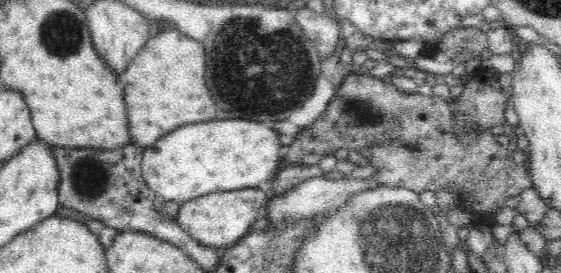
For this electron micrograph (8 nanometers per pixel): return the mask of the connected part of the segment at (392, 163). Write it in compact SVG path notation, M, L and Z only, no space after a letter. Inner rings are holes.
M348 73L342 79L334 97L329 99L326 112L306 128L300 128L296 133L292 147L286 156L279 161L280 167L302 165L311 166L319 163L324 155L334 154L338 149L353 149L370 161L375 172L370 176L380 186L404 187L418 195L424 191L434 193L441 189L458 186L462 192L468 192L470 197L464 197L461 202L470 206L472 214L478 216L479 224L489 226L494 224L494 217L505 206L506 200L518 196L526 188L532 188L532 180L525 165L518 165L511 156L508 147L498 143L496 136L485 131L472 132L464 137L454 136L453 117L450 103L434 95L422 95L418 92L404 93L392 84L385 83L380 78L368 74Z

